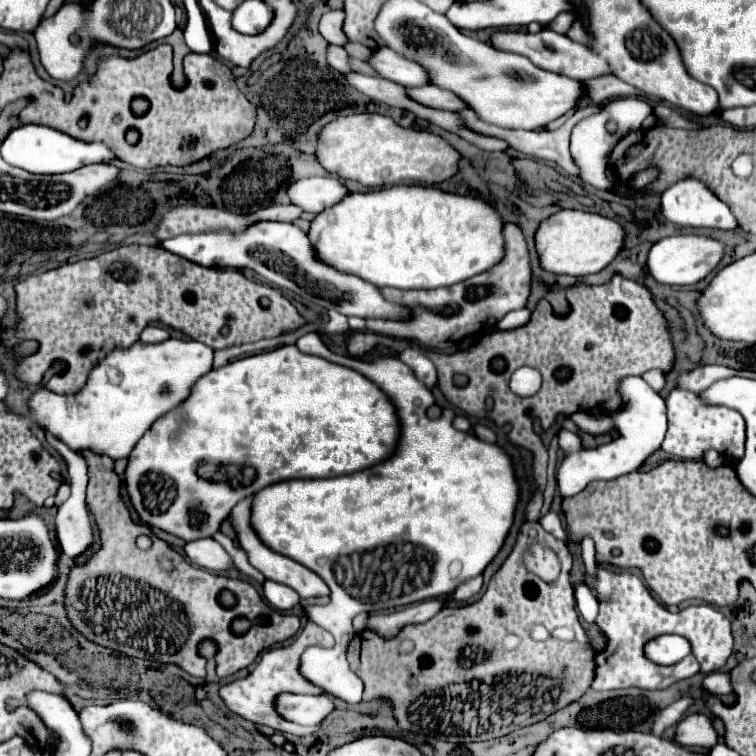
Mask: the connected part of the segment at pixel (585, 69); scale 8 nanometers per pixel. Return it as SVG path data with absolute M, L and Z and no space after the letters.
M543 27L539 33L529 33L523 29L501 29L491 35L491 43L497 49L527 57L531 63L535 63L537 67L541 67L545 71L567 75L577 81L585 81L585 79L593 79L593 77L609 73L609 65L599 55L591 53L585 45L567 39L567 35L559 35L547 27Z

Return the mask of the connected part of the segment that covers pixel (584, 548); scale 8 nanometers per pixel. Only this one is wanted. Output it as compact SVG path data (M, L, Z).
M585 537L583 543L581 543L581 559L587 567L587 575L589 577L595 577L595 569L597 569L597 563L595 563L595 545L593 545L593 539Z

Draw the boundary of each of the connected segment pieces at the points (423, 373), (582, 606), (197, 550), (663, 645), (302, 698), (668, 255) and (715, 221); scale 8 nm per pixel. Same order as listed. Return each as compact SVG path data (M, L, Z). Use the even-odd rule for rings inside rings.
M407 349L407 351L403 351L403 353L399 355L399 359L411 367L411 371L415 373L415 377L417 377L421 383L425 383L427 389L433 389L433 387L435 387L435 383L437 383L435 365L433 365L423 353L419 353L419 351L415 351L415 349Z
M585 583L575 589L575 599L577 599L577 607L579 607L579 613L583 615L583 619L587 623L595 623L595 617L597 617L597 611L599 611L599 603L591 595L591 591L589 591L589 587Z
M197 539L185 545L185 555L199 567L207 571L223 573L235 569L231 555L215 539Z
M661 635L651 641L647 641L647 647L643 647L643 653L647 659L659 665L675 665L685 655L691 653L689 641L679 635Z
M283 693L275 699L275 709L283 719L299 725L319 725L333 711L331 695L295 695Z
M673 235L657 241L647 257L649 275L663 285L693 285L705 279L723 257L723 245L701 235Z
M683 179L671 185L663 195L661 195L661 213L667 221L679 225L679 227L711 227L711 229L737 229L737 221L729 207L719 201L701 181L697 179Z

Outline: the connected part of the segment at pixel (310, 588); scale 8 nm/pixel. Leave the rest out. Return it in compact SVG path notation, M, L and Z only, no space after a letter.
M253 497L243 499L243 501L237 503L235 509L231 511L231 521L233 521L235 531L237 531L237 535L239 535L239 543L241 543L241 547L245 549L245 553L249 555L251 565L253 565L255 569L259 569L259 571L265 575L265 579L279 581L279 583L283 583L283 585L287 585L287 587L293 587L293 589L299 593L301 599L319 597L319 595L329 595L329 587L323 583L323 579L321 579L319 575L315 575L311 569L303 567L301 563L297 563L297 561L285 557L285 555L273 553L271 549L267 549L267 547L257 539L257 535L255 535L253 529L249 527L249 505L251 505L251 499L253 499Z

